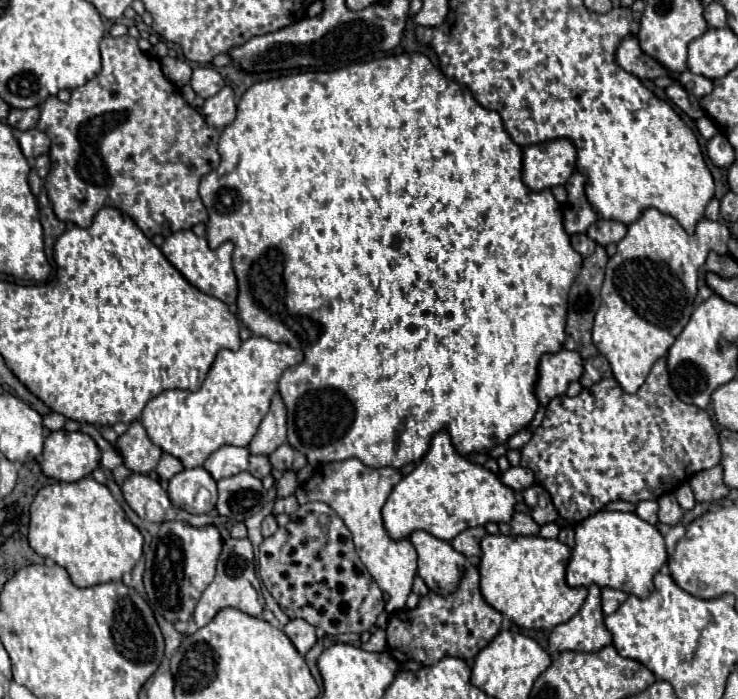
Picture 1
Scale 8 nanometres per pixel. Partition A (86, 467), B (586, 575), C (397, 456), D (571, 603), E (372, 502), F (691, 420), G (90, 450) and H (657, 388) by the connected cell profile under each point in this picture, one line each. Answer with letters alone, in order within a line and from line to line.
A G
B
C
D
E
F H

